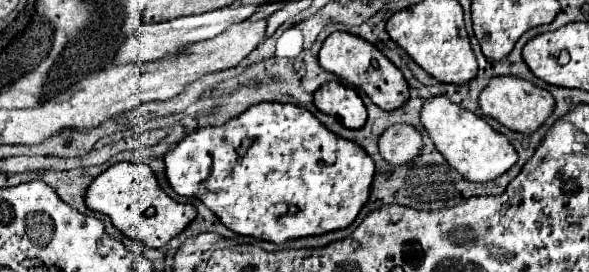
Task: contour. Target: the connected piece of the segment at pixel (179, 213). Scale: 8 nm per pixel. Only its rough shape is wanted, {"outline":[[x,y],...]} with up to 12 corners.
{"outline":[[144,163],[94,179],[86,205],[126,237],[164,247],[196,209],[168,197]]}

